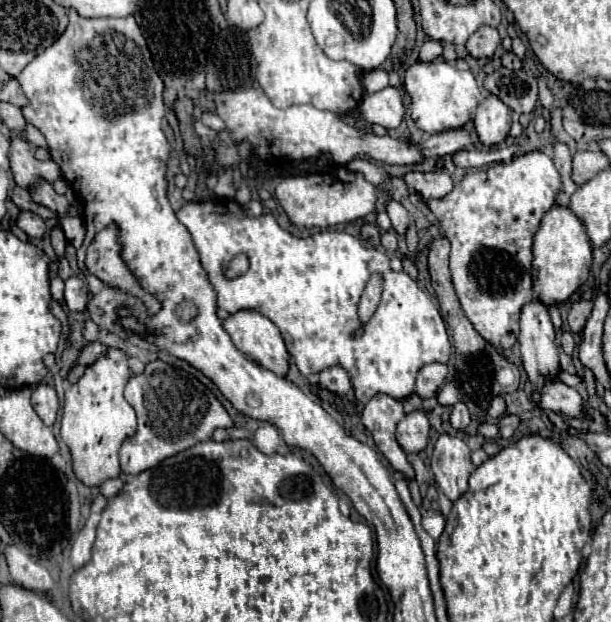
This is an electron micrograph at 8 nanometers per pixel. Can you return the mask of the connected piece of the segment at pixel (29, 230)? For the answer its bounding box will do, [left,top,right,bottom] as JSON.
[17,211,49,239]

